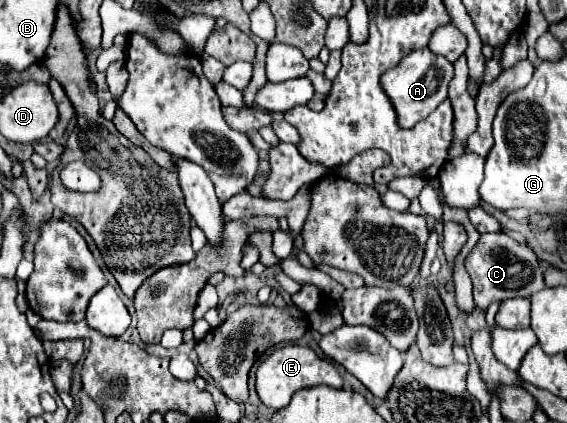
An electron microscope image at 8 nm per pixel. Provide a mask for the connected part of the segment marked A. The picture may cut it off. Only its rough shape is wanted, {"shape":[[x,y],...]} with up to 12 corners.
{"shape":[[429,47],[383,73],[399,127],[447,99],[453,65]]}

